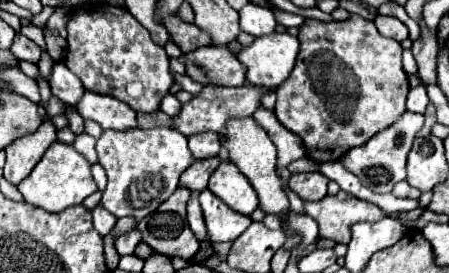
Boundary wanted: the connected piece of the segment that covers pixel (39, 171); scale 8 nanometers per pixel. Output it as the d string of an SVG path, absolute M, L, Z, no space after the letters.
M54 141L46 149L42 159L32 169L32 173L18 185L18 191L24 195L24 199L30 205L42 207L42 209L46 209L50 213L58 213L58 211L64 211L68 207L80 205L96 189L98 187L96 187L96 183L92 179L90 163L72 145L66 145L66 143L60 143L60 141Z

